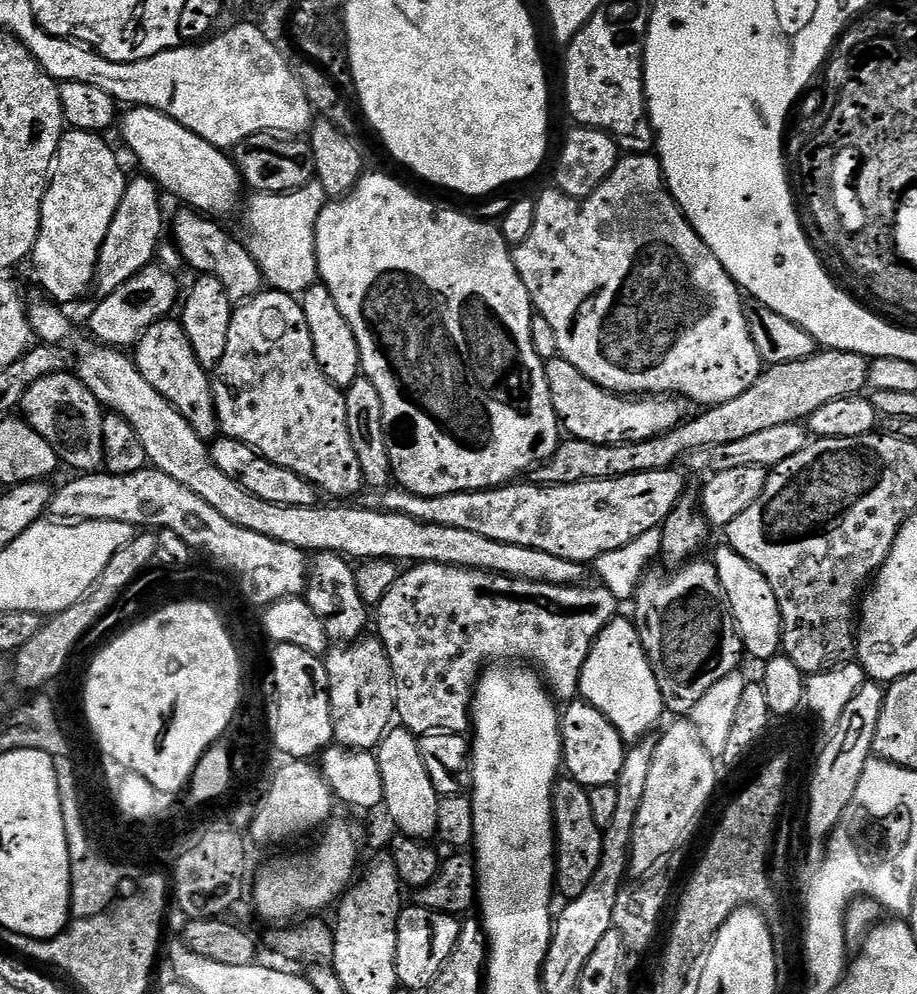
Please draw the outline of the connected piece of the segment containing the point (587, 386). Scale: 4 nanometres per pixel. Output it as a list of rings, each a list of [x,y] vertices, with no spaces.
[[[562,358],[544,361],[544,373],[556,416],[563,431],[573,440],[595,444],[642,442],[674,430],[690,412],[689,401],[672,394],[644,394],[639,398],[629,398],[624,394],[607,392],[590,382],[578,366],[570,366],[570,362]]]

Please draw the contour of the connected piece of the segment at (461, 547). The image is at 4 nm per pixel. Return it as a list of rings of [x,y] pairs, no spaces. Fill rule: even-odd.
[[[88,342],[88,345],[80,352],[80,361],[74,364],[75,375],[98,398],[98,402],[105,409],[111,410],[115,415],[126,418],[130,426],[134,426],[134,434],[138,434],[138,442],[142,442],[142,450],[146,450],[148,464],[160,472],[170,474],[174,482],[182,482],[186,490],[198,494],[202,502],[210,502],[222,518],[234,522],[234,526],[242,526],[242,530],[254,530],[254,534],[266,534],[266,538],[274,538],[274,542],[289,544],[300,548],[306,554],[319,554],[321,552],[334,552],[337,556],[343,556],[352,562],[365,560],[412,560],[413,565],[418,564],[451,564],[454,568],[475,568],[482,572],[495,572],[502,576],[512,576],[516,580],[533,580],[539,584],[578,584],[583,585],[585,565],[558,558],[554,554],[546,554],[546,550],[534,550],[526,546],[514,546],[506,542],[494,542],[494,538],[482,538],[482,534],[474,534],[474,530],[458,530],[452,526],[438,526],[418,522],[414,518],[406,518],[406,514],[397,512],[382,512],[375,506],[369,508],[350,508],[346,502],[326,502],[328,504],[314,506],[282,506],[274,502],[262,502],[254,494],[250,494],[234,478],[222,474],[218,466],[212,460],[209,445],[190,430],[190,422],[174,410],[146,378],[136,368],[135,359],[127,351],[110,348],[99,342]]]

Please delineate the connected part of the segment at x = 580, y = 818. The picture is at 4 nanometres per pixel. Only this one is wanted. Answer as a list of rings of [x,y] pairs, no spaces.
[[[571,778],[557,783],[556,793],[552,795],[552,812],[556,815],[556,888],[564,898],[573,900],[590,886],[598,862],[602,862],[602,842],[604,833],[594,822],[588,789]]]

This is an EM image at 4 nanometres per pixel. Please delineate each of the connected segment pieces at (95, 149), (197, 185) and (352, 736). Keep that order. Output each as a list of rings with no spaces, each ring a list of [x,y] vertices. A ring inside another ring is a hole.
[[[65,131],[42,202],[40,233],[32,248],[30,264],[36,267],[36,276],[52,295],[49,297],[64,306],[93,287],[106,230],[110,230],[118,202],[122,202],[126,175],[104,139],[95,132]]]
[[[132,106],[125,112],[119,128],[129,150],[144,167],[143,175],[156,181],[167,195],[177,196],[184,203],[181,205],[212,218],[224,218],[220,216],[230,215],[239,206],[242,177],[225,149],[215,148],[206,138],[198,138],[174,118],[153,108]]]
[[[372,634],[359,640],[340,642],[329,647],[323,661],[328,675],[333,741],[339,747],[358,752],[379,748],[397,719],[394,670],[384,643]]]

